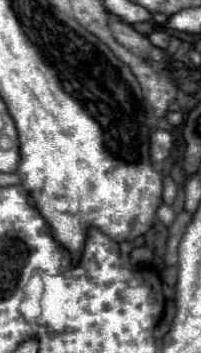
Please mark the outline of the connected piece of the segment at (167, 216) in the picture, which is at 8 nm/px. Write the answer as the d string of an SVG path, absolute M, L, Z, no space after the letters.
M160 205L158 207L158 211L156 211L156 217L166 225L166 227L170 227L172 225L172 221L174 221L174 217L176 217L176 213L174 213L174 209L170 207L170 205Z

